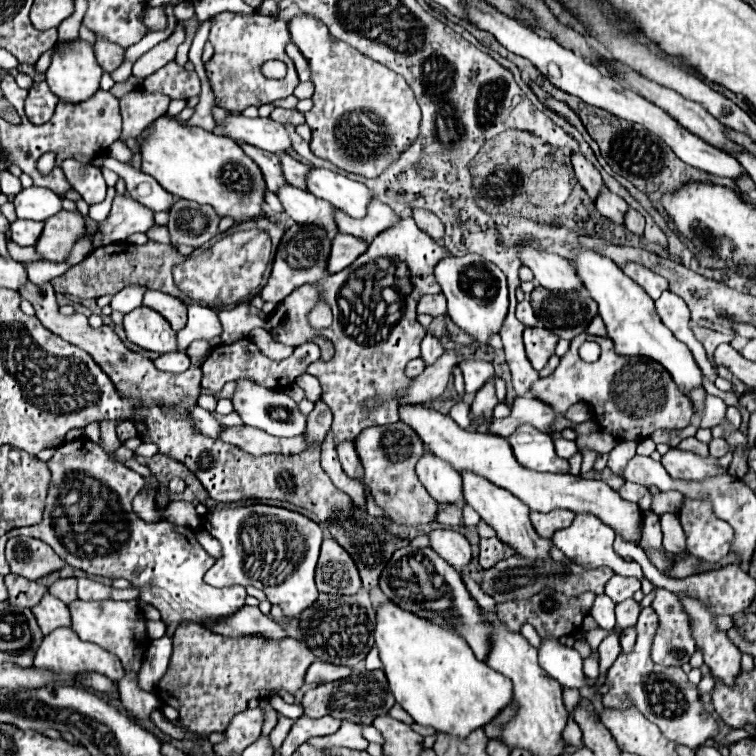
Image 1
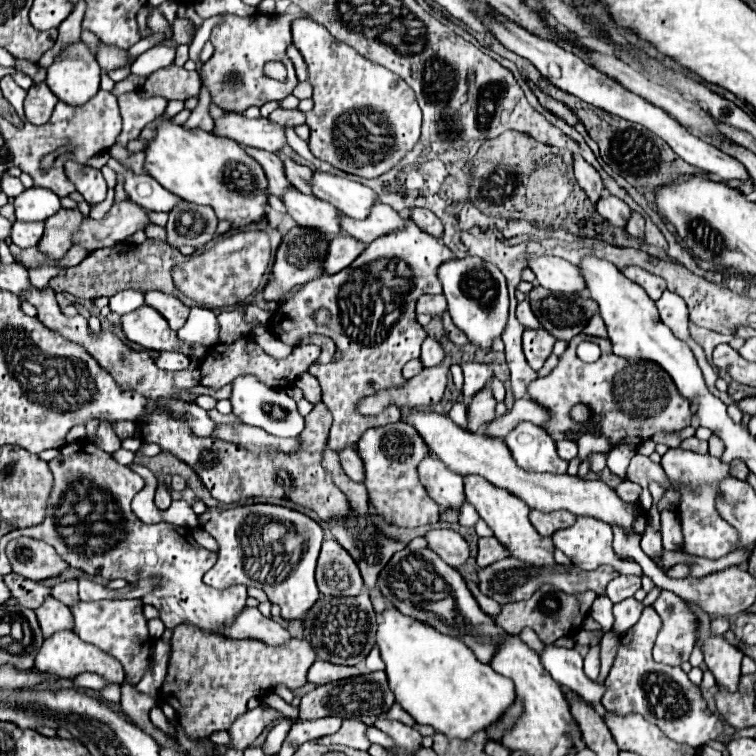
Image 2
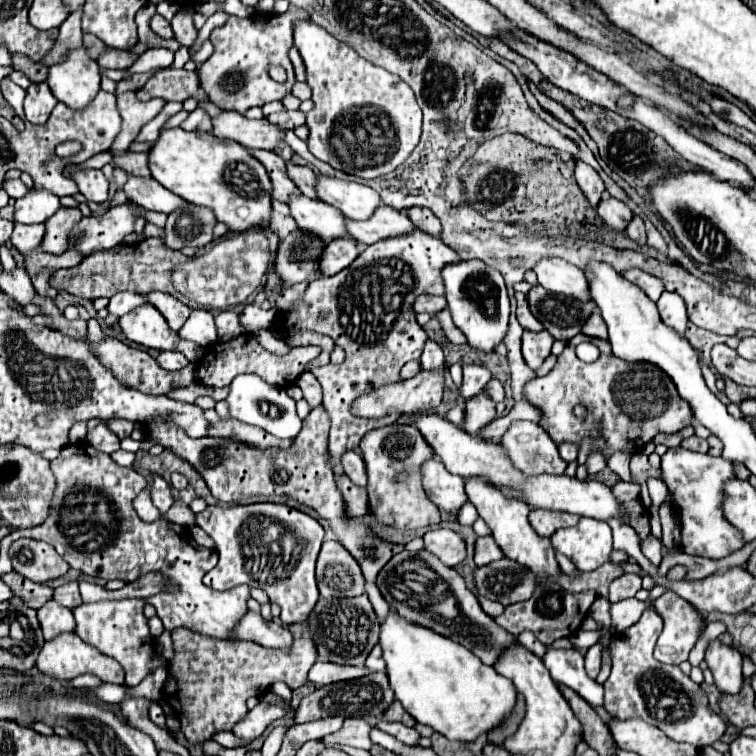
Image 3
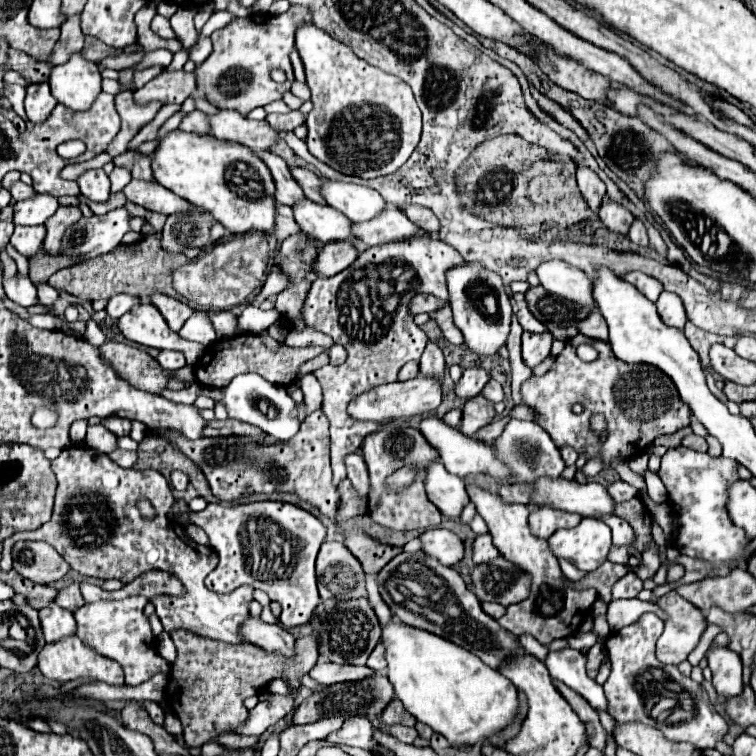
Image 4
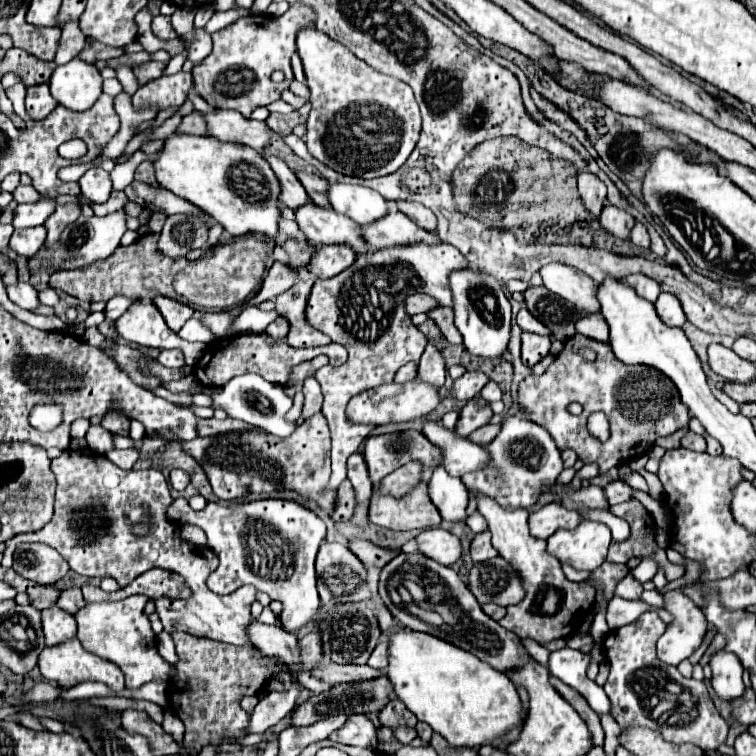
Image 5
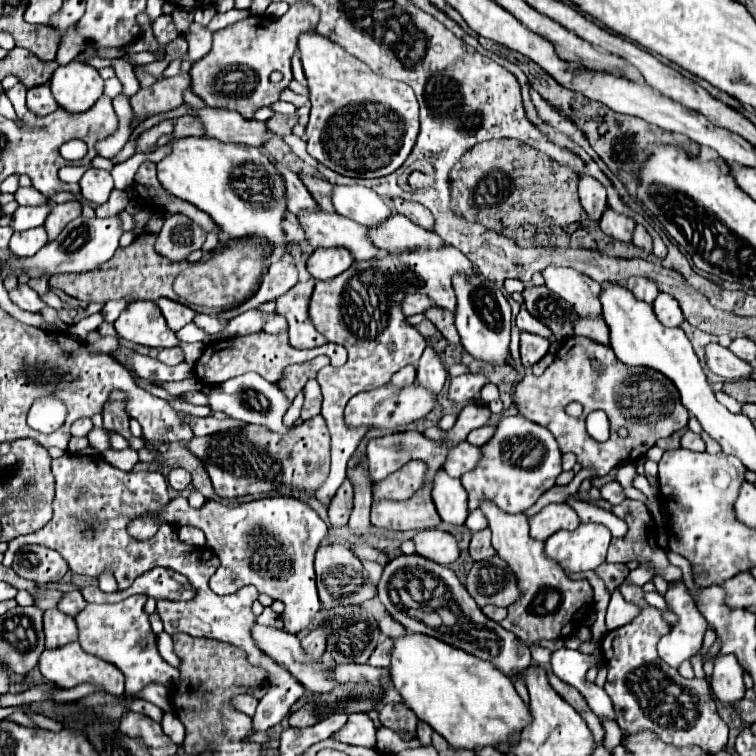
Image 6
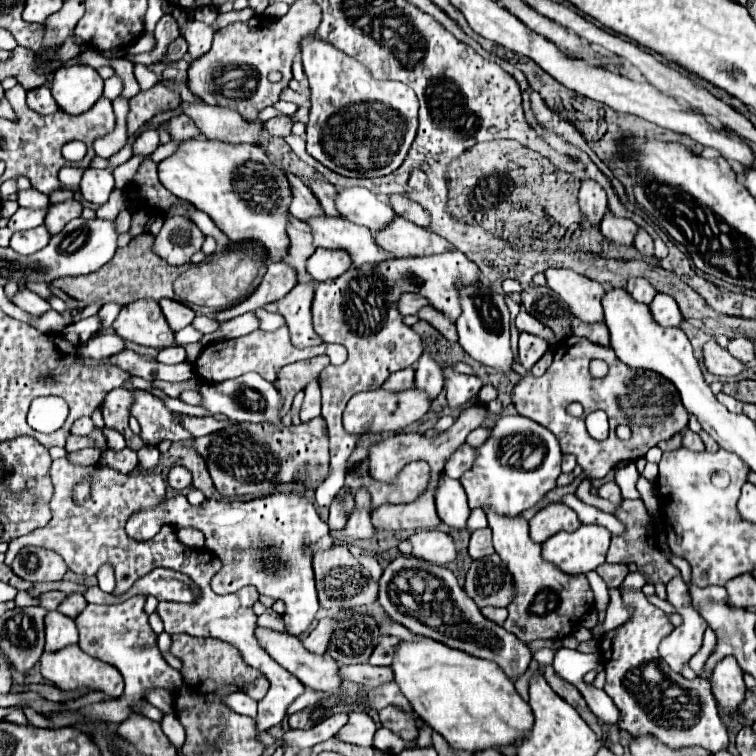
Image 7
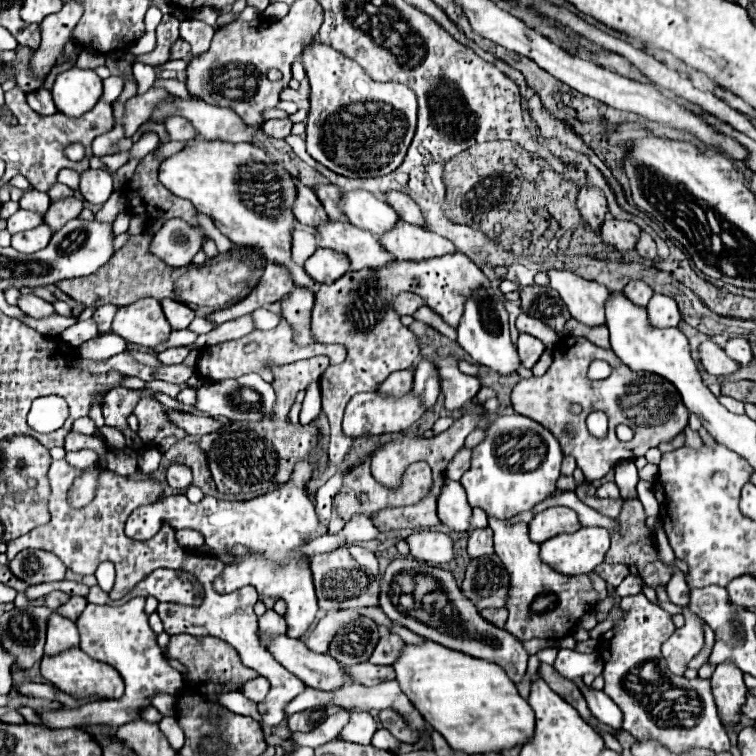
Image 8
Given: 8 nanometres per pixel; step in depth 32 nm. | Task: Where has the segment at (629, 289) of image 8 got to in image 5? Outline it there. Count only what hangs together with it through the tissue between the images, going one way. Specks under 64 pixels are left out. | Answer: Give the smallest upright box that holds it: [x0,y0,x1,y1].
[626,274,662,302]

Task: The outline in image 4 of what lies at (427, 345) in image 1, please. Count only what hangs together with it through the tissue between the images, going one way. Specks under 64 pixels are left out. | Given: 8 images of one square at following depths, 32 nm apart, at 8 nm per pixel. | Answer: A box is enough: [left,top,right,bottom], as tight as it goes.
[420,342,446,378]

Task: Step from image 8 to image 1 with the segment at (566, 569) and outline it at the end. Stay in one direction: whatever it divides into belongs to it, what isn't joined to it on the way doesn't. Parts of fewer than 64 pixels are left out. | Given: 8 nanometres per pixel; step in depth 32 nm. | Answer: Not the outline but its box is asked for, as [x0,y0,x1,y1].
[552,514,644,580]

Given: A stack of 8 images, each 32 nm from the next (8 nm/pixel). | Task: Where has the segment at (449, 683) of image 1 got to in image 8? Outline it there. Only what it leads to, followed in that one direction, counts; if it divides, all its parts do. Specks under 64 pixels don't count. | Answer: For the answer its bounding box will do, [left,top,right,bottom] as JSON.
[392,640,534,754]

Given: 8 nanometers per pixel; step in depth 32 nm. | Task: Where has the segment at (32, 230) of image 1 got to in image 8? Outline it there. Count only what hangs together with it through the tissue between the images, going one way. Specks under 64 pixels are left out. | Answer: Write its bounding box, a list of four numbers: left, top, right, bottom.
[12,224,52,254]

